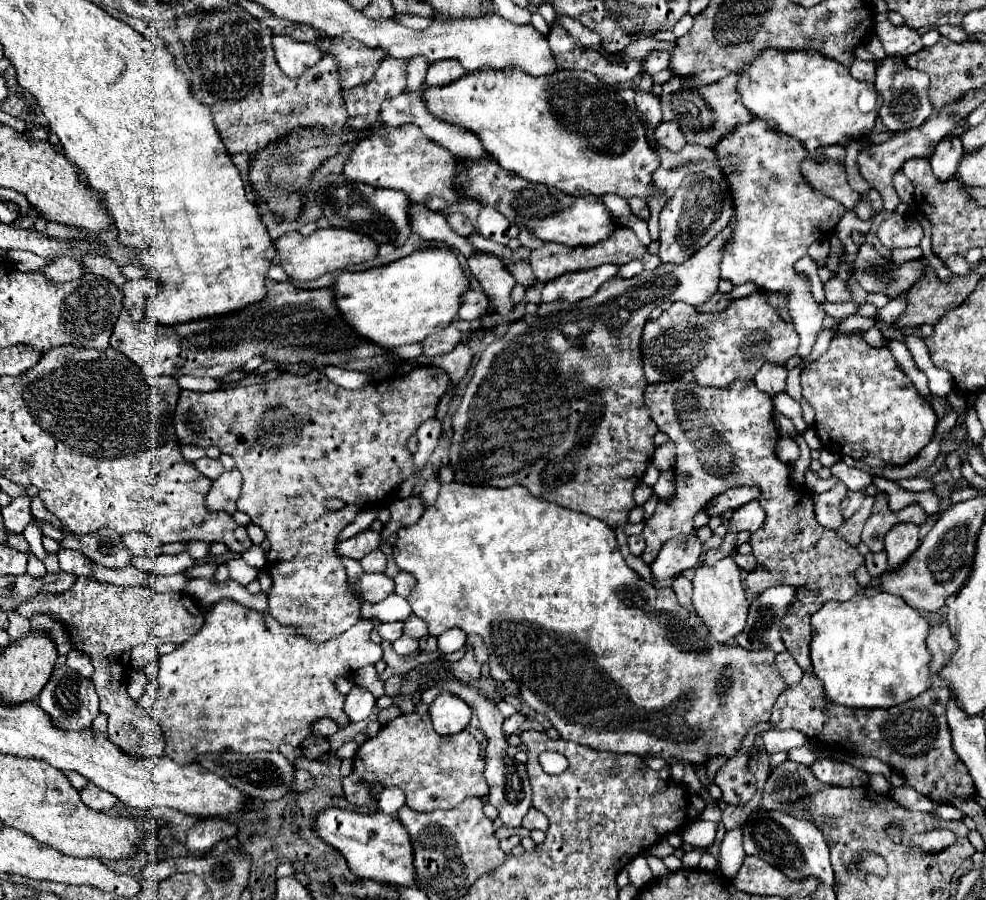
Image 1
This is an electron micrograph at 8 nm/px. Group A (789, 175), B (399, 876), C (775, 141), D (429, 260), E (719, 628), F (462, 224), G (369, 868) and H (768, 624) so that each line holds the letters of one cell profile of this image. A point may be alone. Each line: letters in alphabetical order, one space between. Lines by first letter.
A C
B G
D
E
F
H

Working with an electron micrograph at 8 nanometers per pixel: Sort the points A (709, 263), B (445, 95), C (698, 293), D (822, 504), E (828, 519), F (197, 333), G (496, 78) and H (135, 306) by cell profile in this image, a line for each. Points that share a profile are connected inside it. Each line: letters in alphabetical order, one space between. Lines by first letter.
A C
B G
D E
F
H

